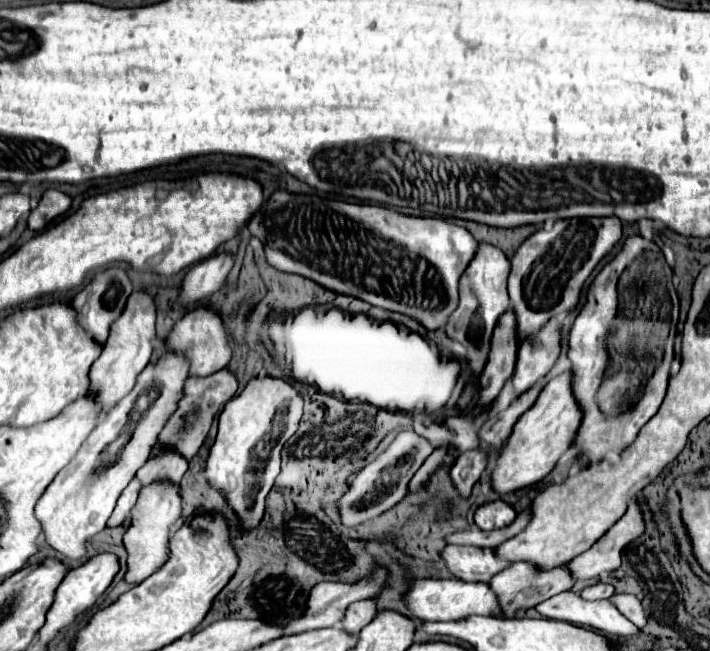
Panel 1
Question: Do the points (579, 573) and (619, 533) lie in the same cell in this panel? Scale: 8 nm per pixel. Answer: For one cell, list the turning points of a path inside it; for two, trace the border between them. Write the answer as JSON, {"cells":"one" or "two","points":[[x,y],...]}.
{"cells":"one","points":[[592,571],[608,542]]}

